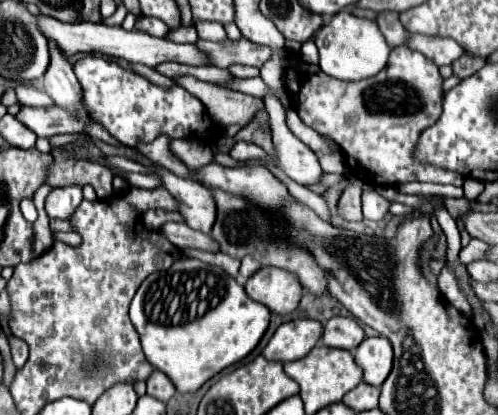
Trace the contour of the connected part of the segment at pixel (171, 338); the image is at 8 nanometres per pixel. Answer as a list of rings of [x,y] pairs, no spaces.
[[[197,258],[179,260],[171,268],[147,276],[131,300],[129,314],[135,330],[139,332],[145,358],[153,368],[169,376],[169,380],[177,386],[177,392],[197,392],[209,378],[243,360],[259,344],[271,316],[263,304],[247,298],[243,286],[237,284],[235,278]]]

